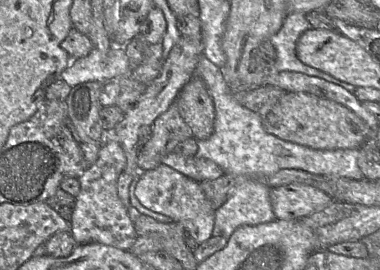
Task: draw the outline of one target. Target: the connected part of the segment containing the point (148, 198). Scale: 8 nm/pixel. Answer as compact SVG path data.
M160 164L154 169L141 171L135 195L145 208L169 217L171 222L180 223L185 232L188 232L199 245L213 236L216 210L205 197L199 183L175 169Z

